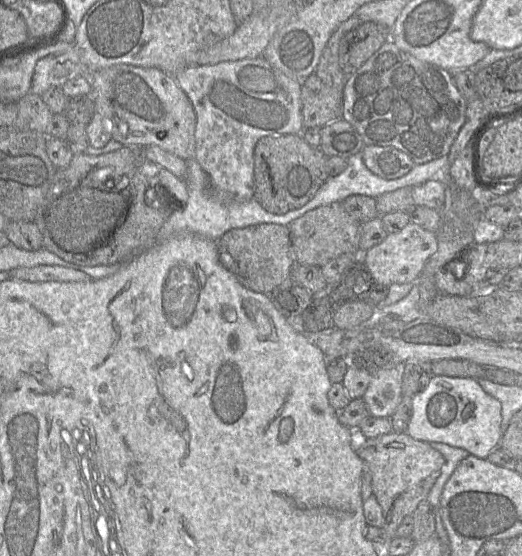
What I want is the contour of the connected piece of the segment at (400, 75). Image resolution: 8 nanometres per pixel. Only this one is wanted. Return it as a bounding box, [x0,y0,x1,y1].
[342,39,467,164]

